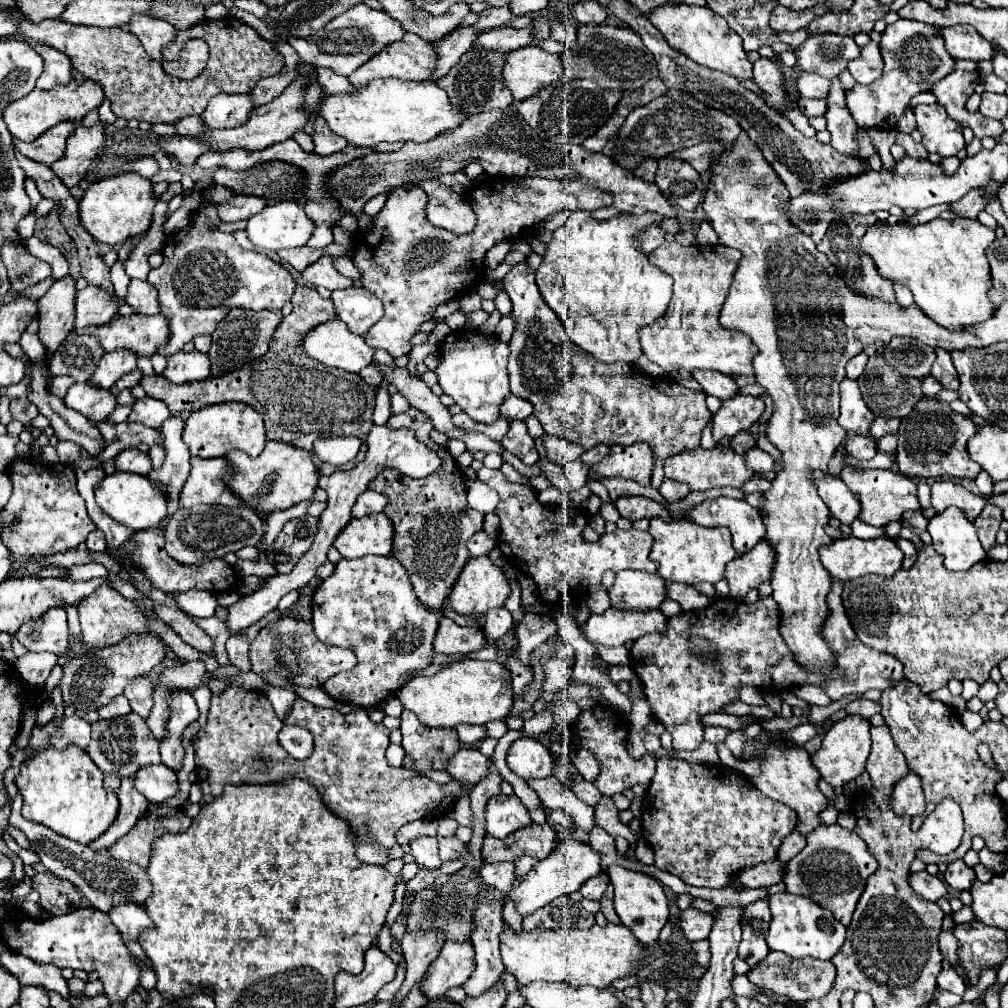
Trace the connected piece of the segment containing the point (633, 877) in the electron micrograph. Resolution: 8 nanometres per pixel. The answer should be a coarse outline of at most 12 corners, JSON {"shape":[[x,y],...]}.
{"shape":[[621,865],[605,873],[621,923],[653,945],[669,903],[651,875]]}

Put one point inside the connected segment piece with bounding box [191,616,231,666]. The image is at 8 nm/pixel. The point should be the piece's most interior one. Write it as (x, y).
(217, 630)

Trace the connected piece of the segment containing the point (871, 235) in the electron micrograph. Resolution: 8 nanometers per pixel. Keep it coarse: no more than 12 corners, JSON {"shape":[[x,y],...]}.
{"shape":[[977,219],[873,225],[861,249],[949,331],[993,317]]}

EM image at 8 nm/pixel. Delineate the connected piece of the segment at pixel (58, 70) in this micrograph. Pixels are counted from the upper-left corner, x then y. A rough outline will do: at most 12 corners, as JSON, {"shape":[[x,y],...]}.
{"shape":[[33,45],[43,57],[39,89],[53,89],[73,79],[67,55]]}

